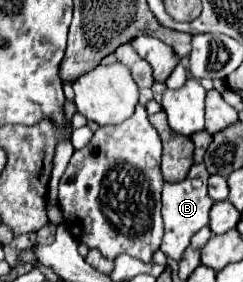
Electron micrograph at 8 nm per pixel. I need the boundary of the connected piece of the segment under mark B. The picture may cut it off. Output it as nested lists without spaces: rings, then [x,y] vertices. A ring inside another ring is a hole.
[[[194,164],[188,172],[188,176],[182,180],[182,182],[176,182],[176,184],[164,184],[164,190],[162,190],[162,220],[164,220],[164,240],[162,240],[162,246],[160,250],[174,258],[174,260],[180,260],[184,250],[188,248],[190,244],[190,238],[204,226],[208,226],[208,212],[210,212],[210,206],[214,204],[214,200],[208,196],[206,192],[206,180],[208,180],[208,170],[204,164]],[[192,180],[202,180],[200,186],[194,186]]]

